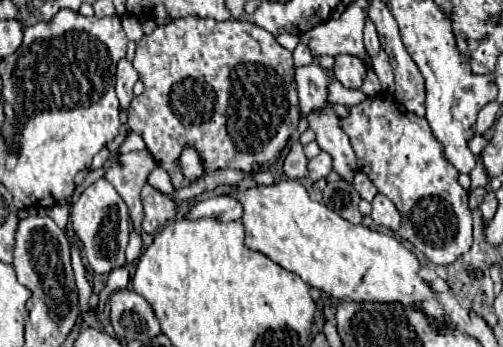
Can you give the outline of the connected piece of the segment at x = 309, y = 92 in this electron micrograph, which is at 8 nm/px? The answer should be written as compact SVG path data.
M311 63L305 67L297 67L295 83L297 83L299 105L301 105L303 115L309 115L309 113L329 105L329 101L327 101L329 75L321 65Z

